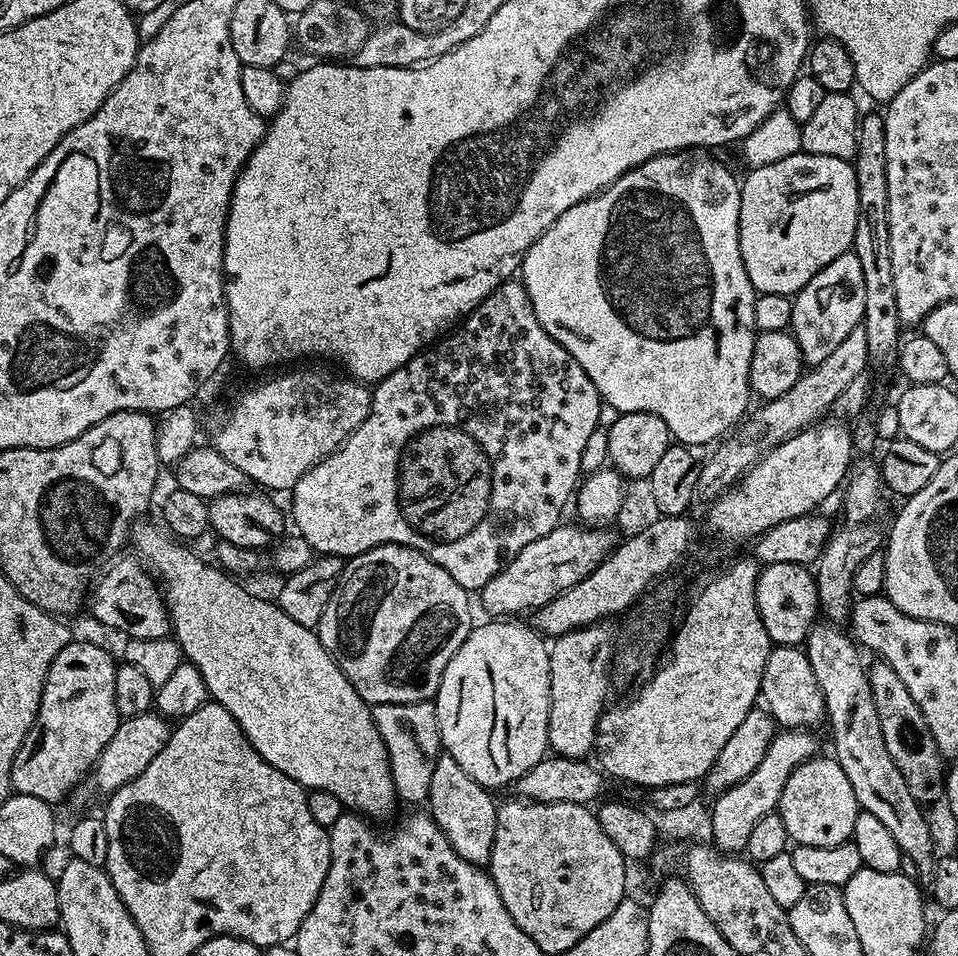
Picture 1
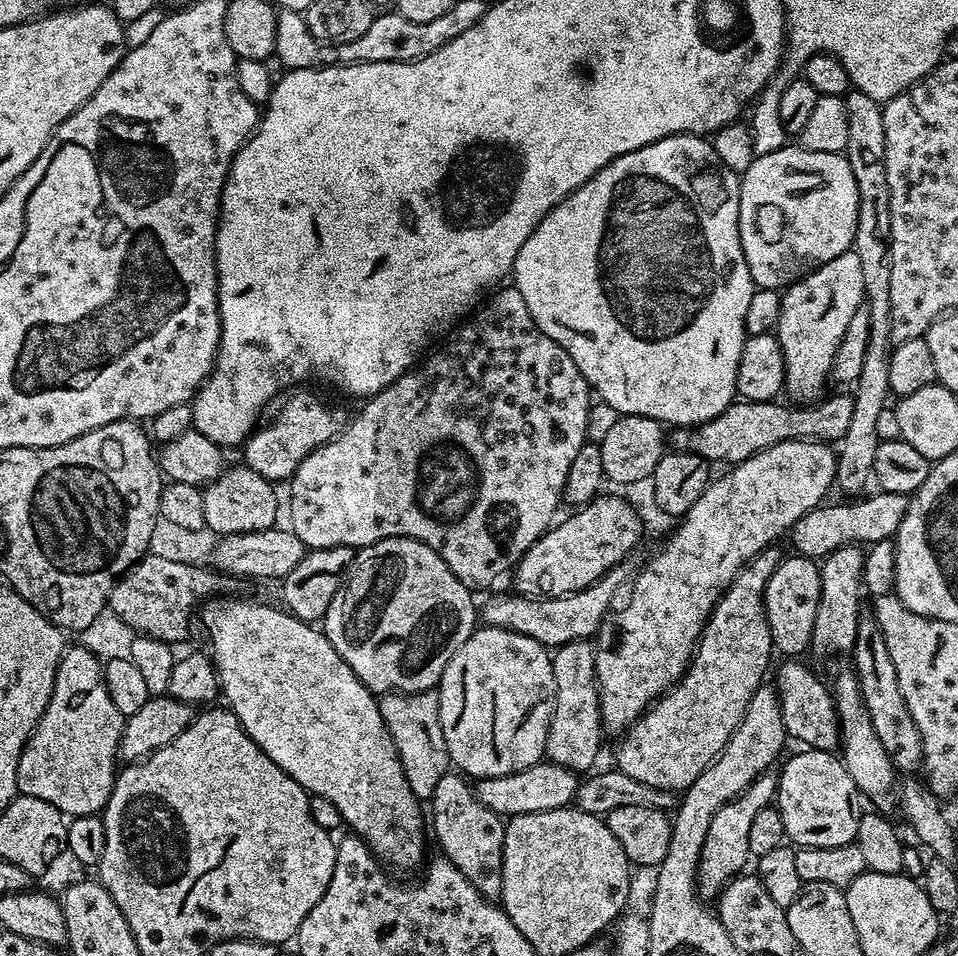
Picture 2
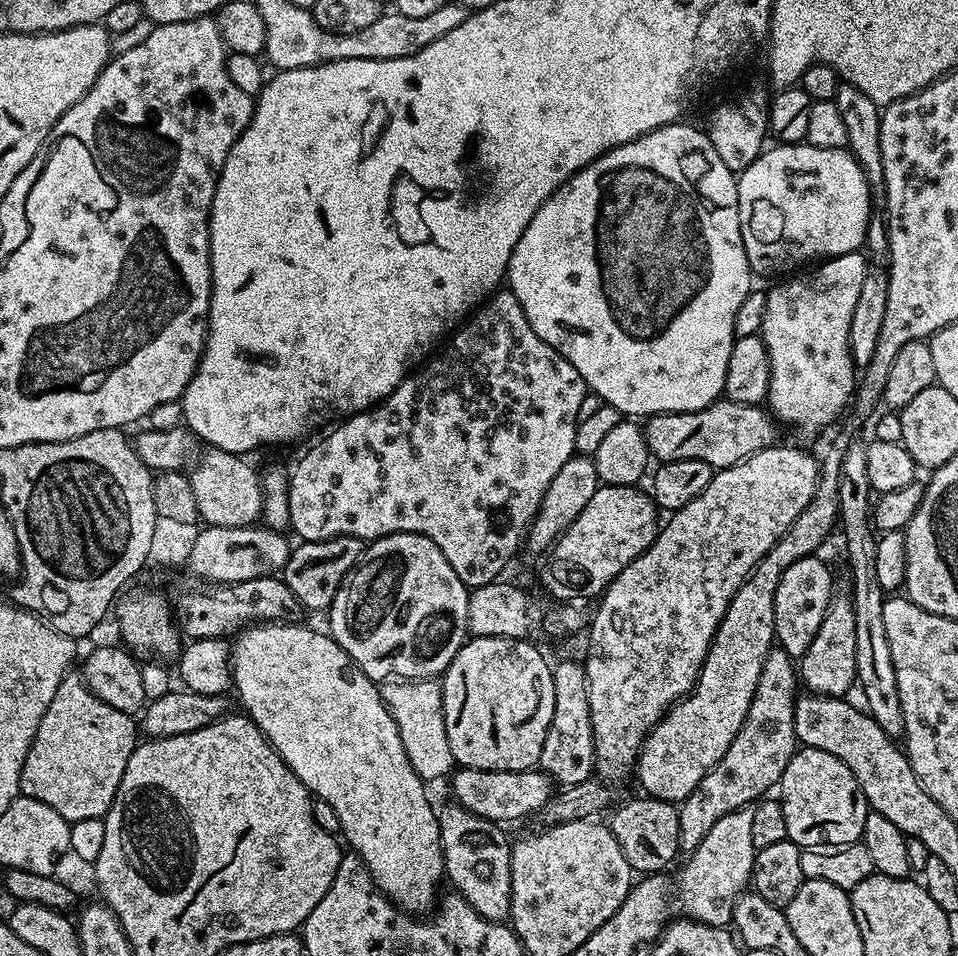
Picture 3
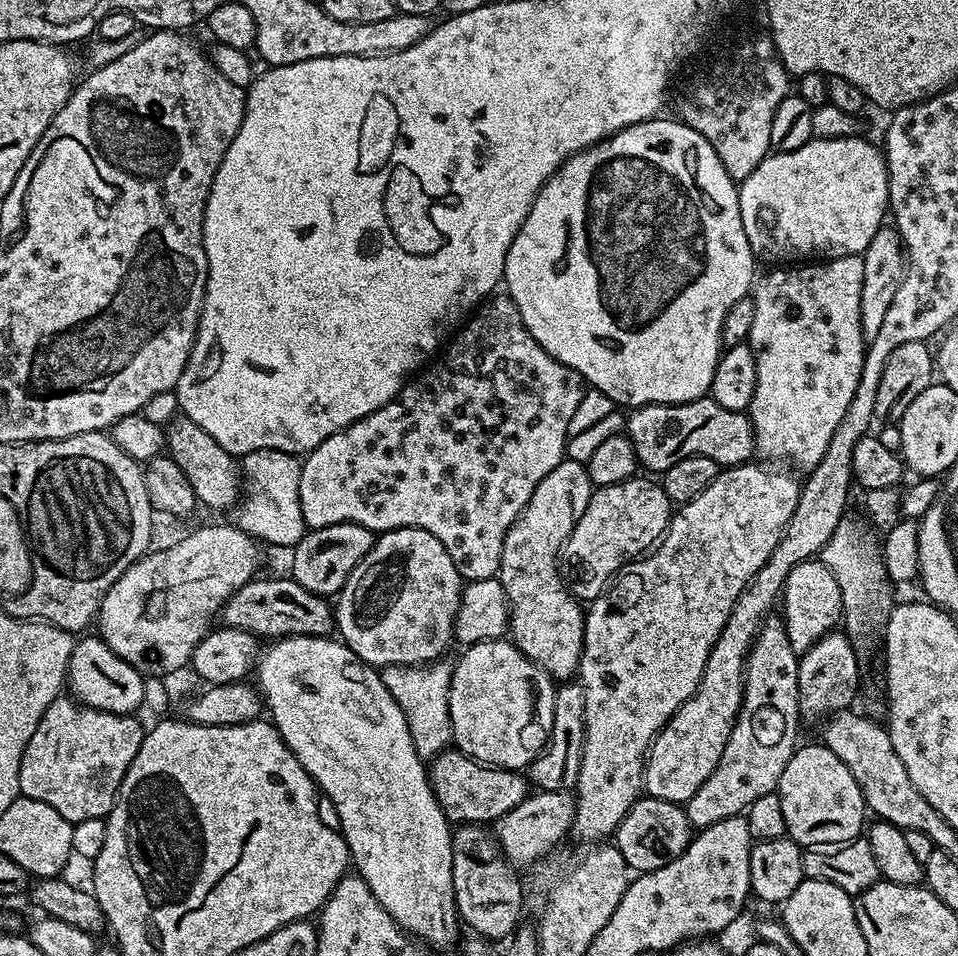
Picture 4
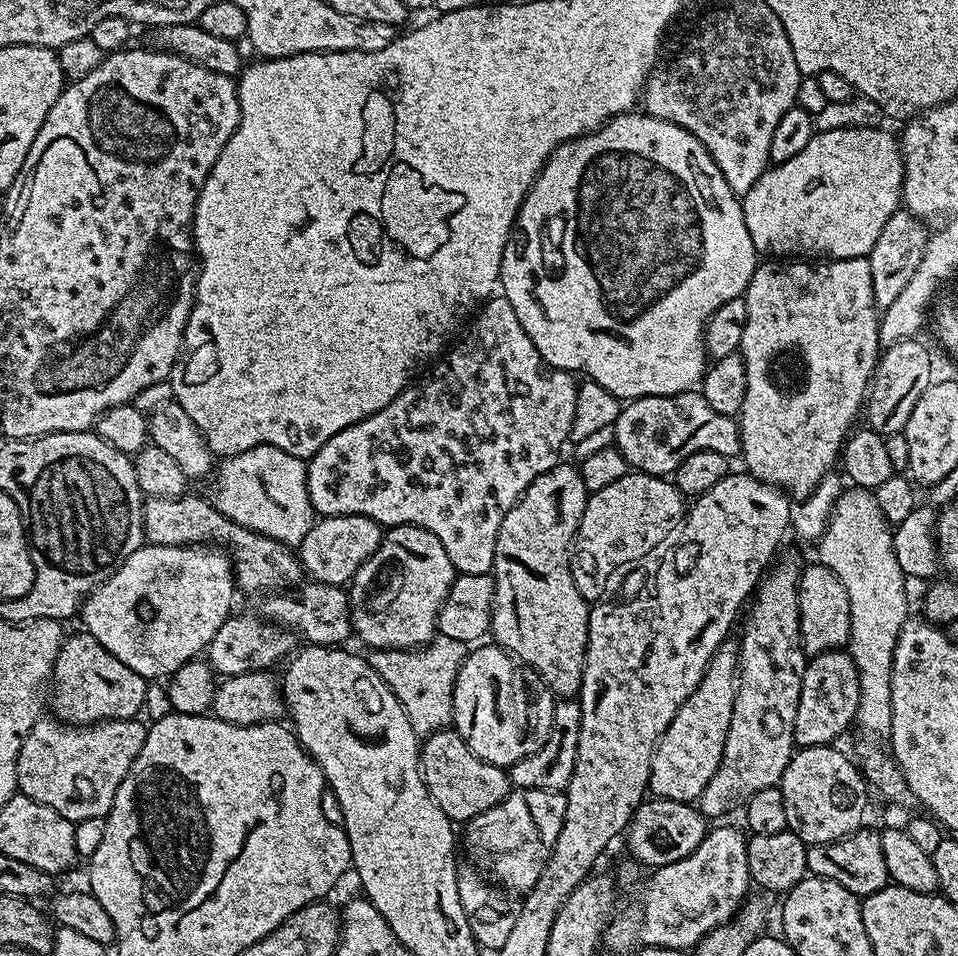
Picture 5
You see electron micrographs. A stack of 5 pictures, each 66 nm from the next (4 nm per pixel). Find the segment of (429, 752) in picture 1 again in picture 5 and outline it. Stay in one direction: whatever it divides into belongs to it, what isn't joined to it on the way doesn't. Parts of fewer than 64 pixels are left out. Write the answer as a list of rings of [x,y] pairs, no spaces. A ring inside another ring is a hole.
[[[437,635],[429,644],[418,648],[382,648],[371,653],[372,669],[390,686],[406,710],[406,718],[410,718],[417,737],[427,738],[452,724],[454,686],[469,651],[469,645]]]

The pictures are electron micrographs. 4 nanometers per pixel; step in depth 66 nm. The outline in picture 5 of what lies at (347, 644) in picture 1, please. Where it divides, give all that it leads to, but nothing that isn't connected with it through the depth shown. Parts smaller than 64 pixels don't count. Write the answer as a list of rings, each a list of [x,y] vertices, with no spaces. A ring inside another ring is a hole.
[[[398,524],[389,527],[384,533],[384,539],[380,541],[378,550],[374,550],[374,554],[359,568],[352,576],[348,593],[348,607],[352,614],[352,631],[364,644],[369,644],[369,649],[379,650],[382,648],[418,648],[429,644],[437,635],[436,619],[440,613],[440,608],[444,605],[444,599],[448,597],[448,592],[452,588],[458,573],[456,567],[450,562],[450,558],[446,554],[446,546],[442,546],[442,542],[438,542],[438,538],[434,534],[430,534],[430,530],[419,528],[413,524]]]

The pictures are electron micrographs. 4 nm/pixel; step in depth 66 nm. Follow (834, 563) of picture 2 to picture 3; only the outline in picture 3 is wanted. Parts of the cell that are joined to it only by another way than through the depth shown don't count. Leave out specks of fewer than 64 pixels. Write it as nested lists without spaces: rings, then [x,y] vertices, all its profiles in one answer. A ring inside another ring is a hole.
[[[834,594],[830,598],[830,606],[826,606],[826,616],[822,618],[822,626],[818,626],[818,634],[814,634],[814,642],[810,642],[810,650],[798,660],[798,676],[809,693],[818,696],[847,697],[856,684],[856,639],[854,638],[854,606],[851,595]]]

